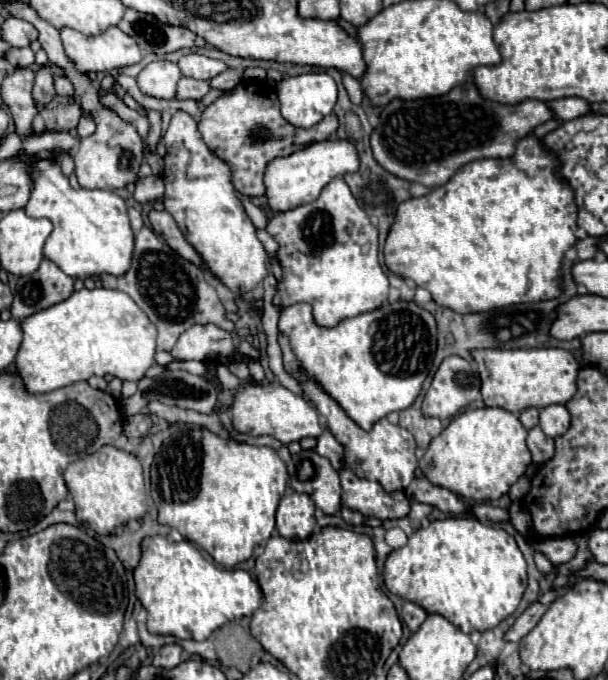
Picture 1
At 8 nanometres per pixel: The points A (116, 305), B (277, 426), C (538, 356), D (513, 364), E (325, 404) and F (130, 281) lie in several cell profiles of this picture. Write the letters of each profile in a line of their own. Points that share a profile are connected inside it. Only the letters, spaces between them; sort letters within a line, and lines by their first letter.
A
B
C D
E
F

